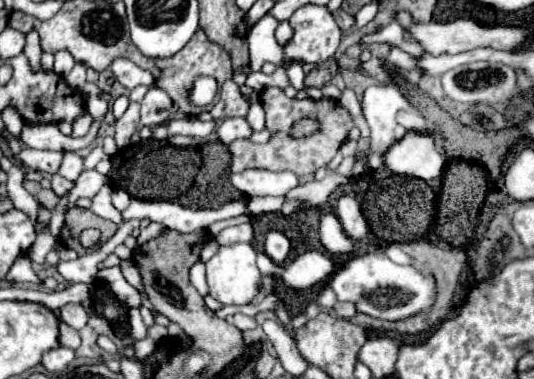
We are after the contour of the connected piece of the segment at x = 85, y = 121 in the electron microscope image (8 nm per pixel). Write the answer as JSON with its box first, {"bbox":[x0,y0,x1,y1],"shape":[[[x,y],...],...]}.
{"bbox":[71,112,93,138],"shape":[[[85,112],[85,114],[81,114],[77,120],[73,120],[73,130],[71,130],[71,136],[73,138],[79,138],[79,136],[85,136],[87,134],[87,130],[91,128],[91,124],[93,124],[93,118],[91,118],[91,114],[89,112]]]}

